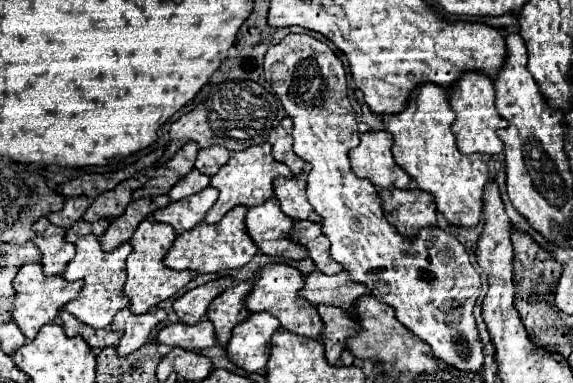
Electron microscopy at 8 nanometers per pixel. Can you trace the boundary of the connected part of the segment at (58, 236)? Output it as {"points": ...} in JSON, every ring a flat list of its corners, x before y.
{"points":[[39,218,33,226,37,232,33,242,43,254,43,272,47,276,61,274,75,256,75,246,65,240,65,228,51,224,47,218]]}

